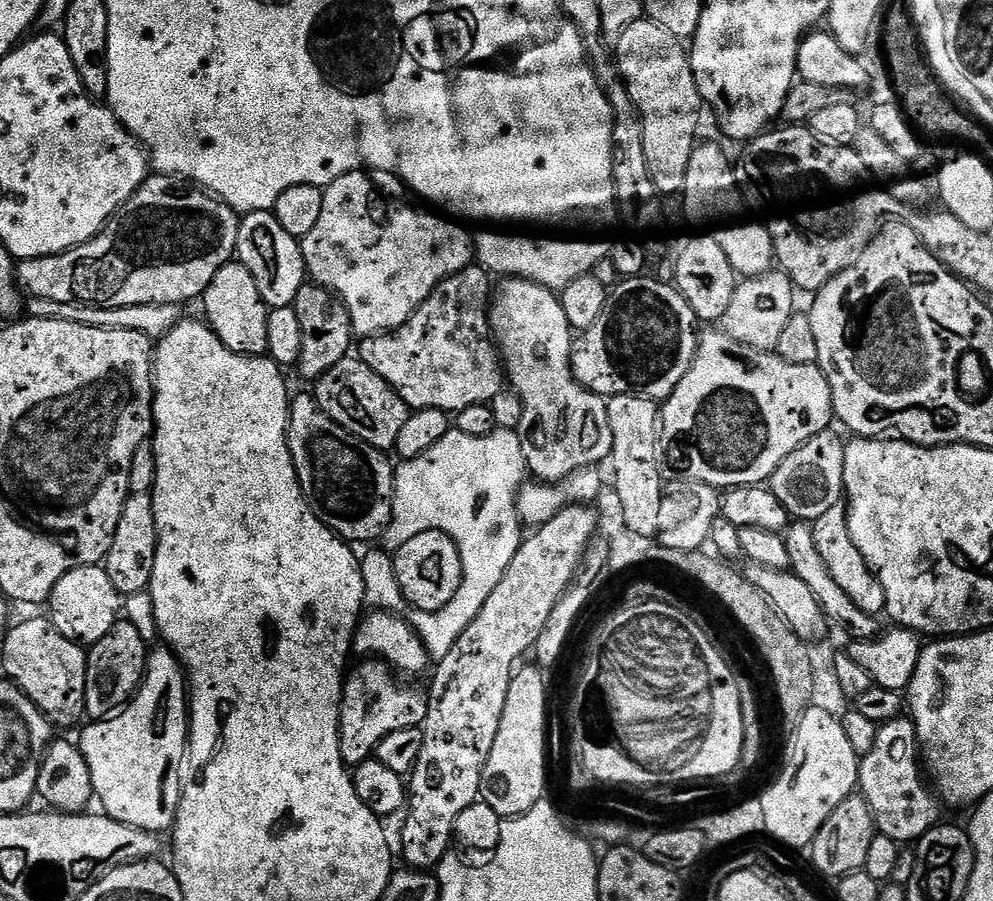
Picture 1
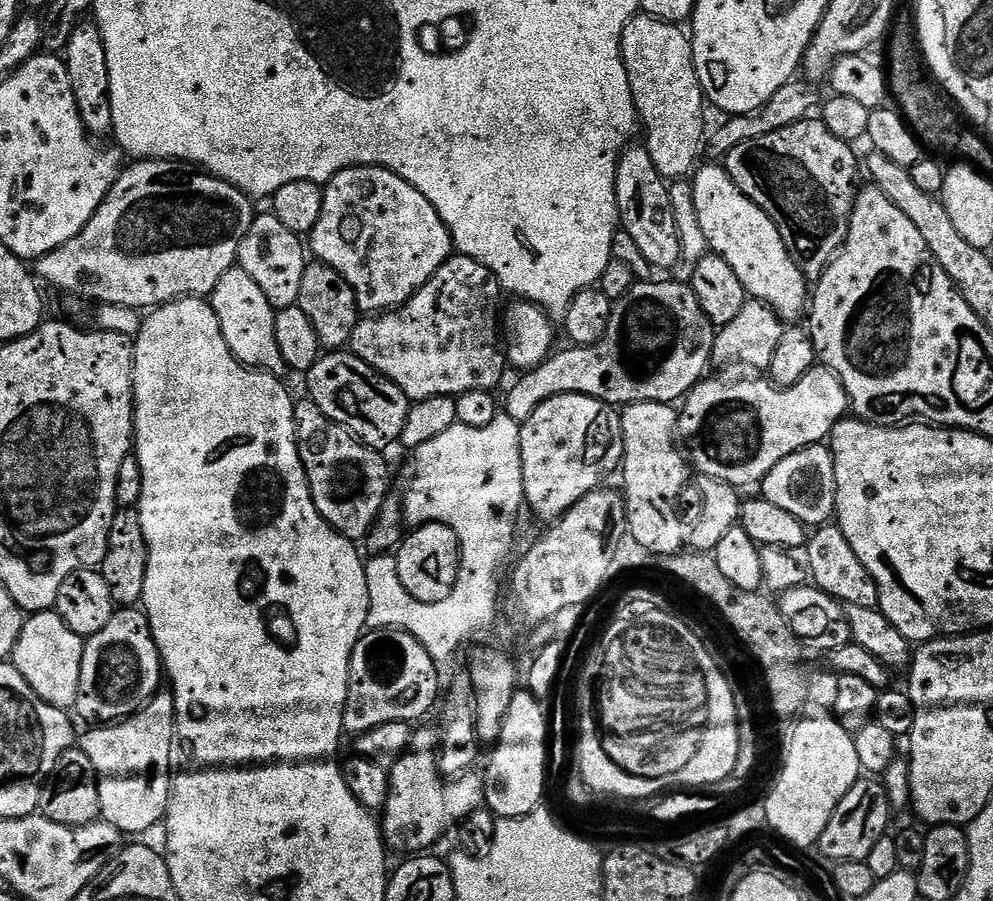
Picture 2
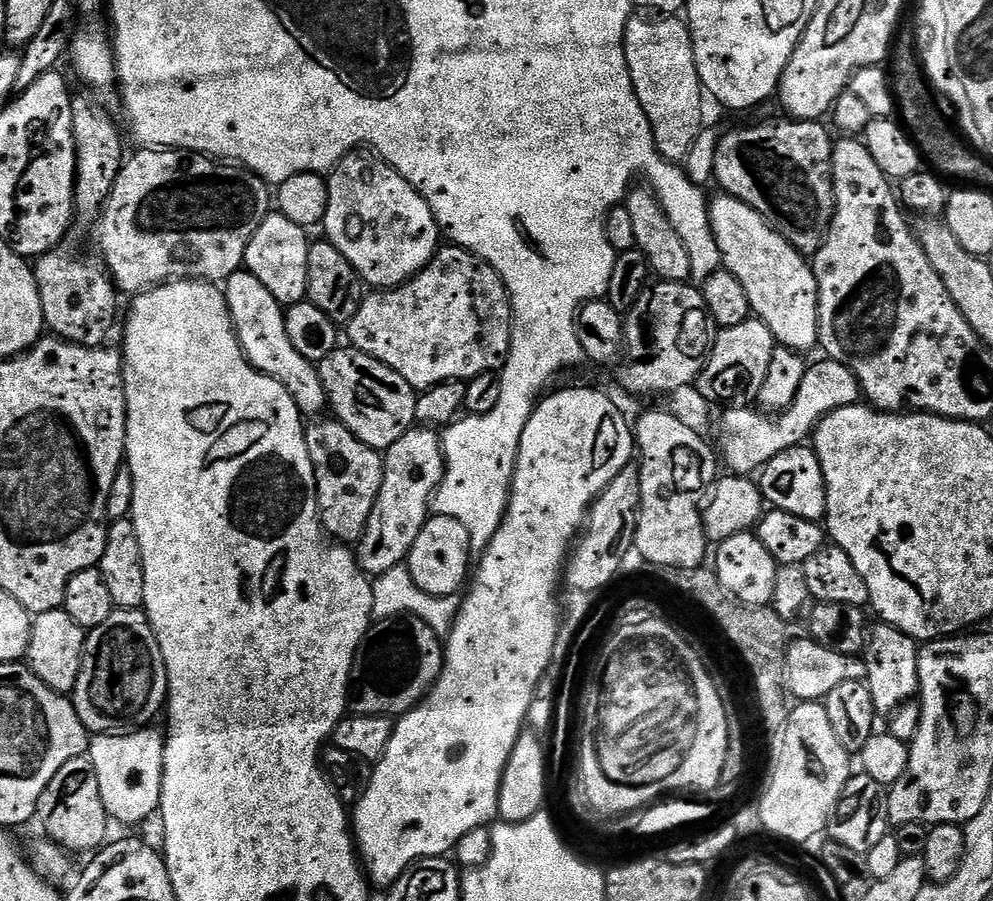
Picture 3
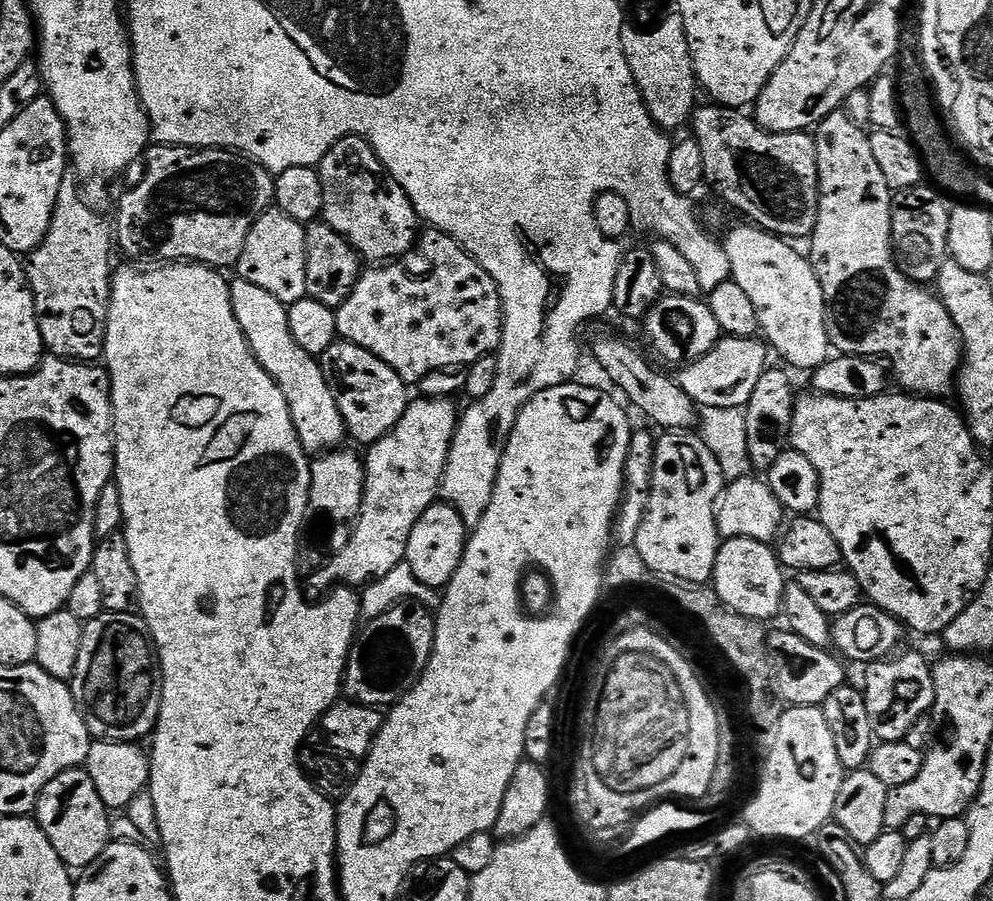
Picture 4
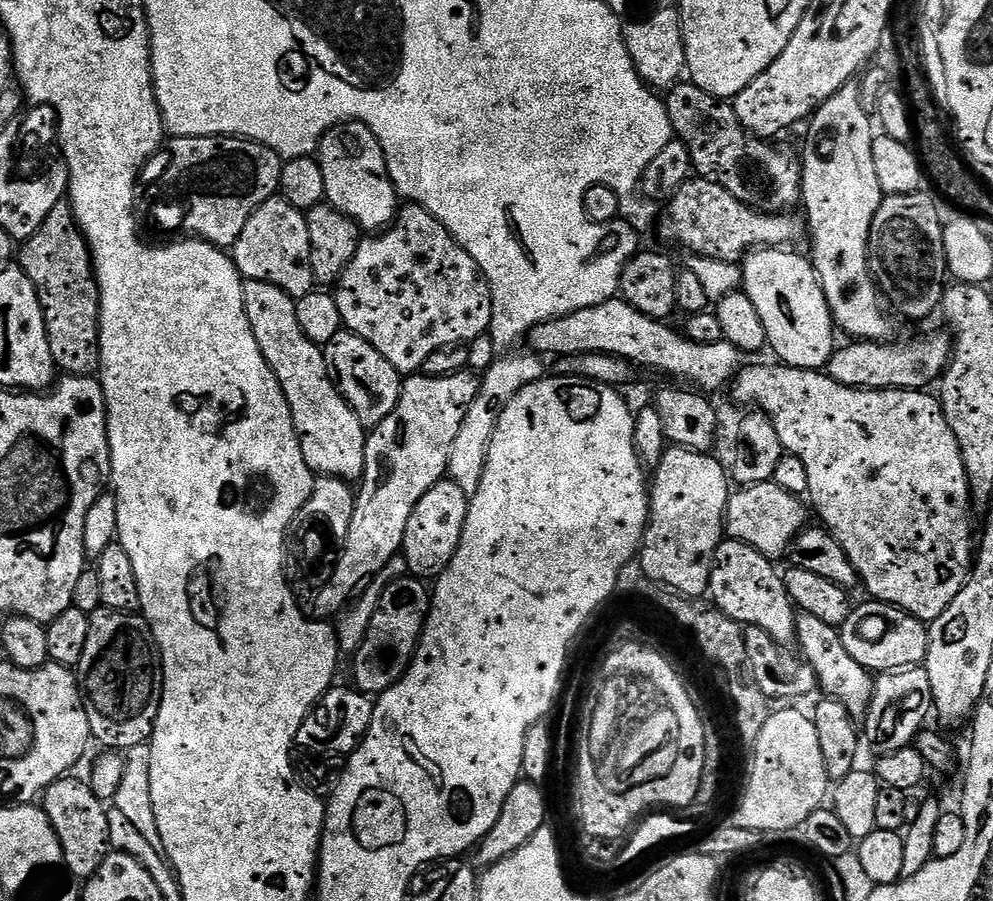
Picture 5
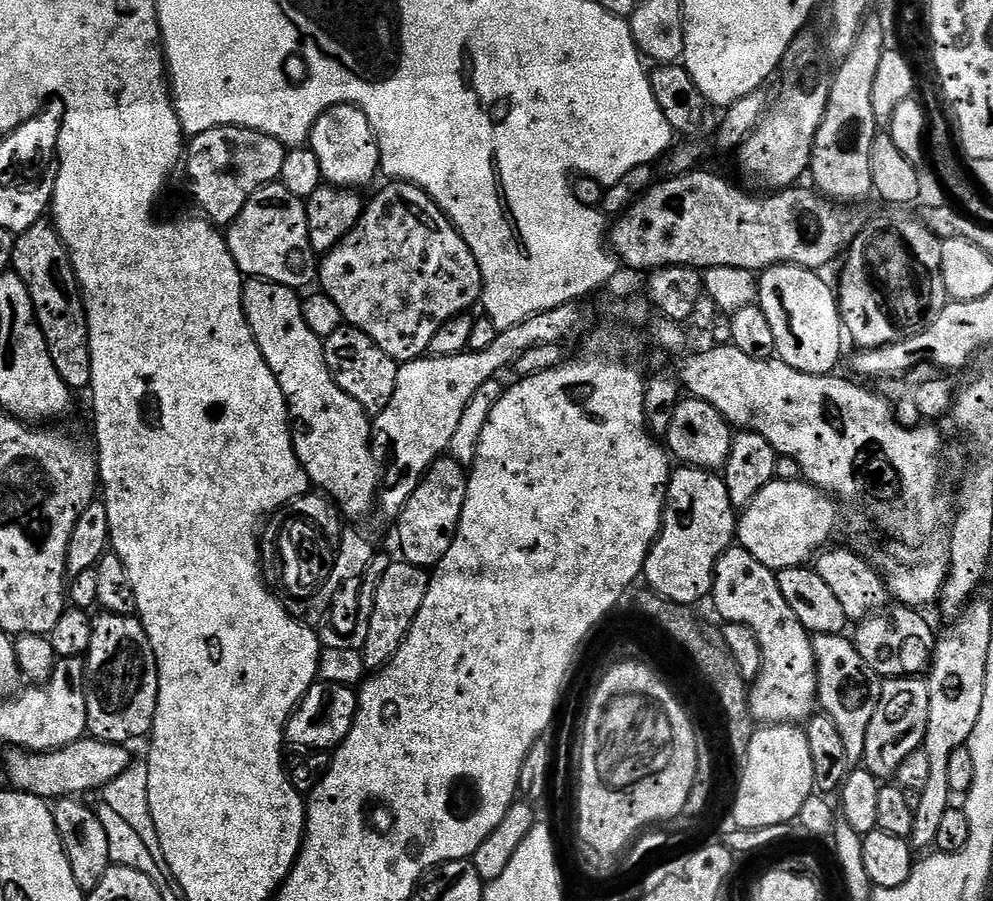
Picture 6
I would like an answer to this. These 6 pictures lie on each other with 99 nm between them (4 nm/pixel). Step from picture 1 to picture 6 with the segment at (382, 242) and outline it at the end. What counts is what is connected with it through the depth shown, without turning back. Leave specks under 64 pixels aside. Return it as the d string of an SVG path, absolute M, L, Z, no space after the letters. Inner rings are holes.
M339 104L323 112L318 122L314 122L308 144L318 158L318 166L322 166L322 174L329 185L364 190L380 172L380 151L370 118L366 118L364 111L353 104Z

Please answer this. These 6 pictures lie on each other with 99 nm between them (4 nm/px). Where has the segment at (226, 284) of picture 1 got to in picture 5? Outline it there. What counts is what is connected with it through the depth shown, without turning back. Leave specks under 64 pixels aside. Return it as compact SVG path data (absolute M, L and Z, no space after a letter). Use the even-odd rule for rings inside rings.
M244 280L244 309L250 318L254 338L258 338L258 346L266 362L278 378L282 394L286 394L306 466L320 476L359 481L364 474L365 426L329 376L323 347L310 342L310 338L302 334L302 326L298 326L296 300L273 284Z

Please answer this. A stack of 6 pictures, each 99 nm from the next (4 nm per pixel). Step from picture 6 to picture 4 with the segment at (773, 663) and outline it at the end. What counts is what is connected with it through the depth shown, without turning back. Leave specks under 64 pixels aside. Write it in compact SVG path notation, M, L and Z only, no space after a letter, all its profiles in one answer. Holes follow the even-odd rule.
M730 538L724 540L720 545L711 583L714 585L720 601L730 610L751 620L768 622L771 616L779 617L784 607L784 586L786 583L784 575L786 575L785 569L782 567L780 557L774 551L772 544L763 544L754 538Z

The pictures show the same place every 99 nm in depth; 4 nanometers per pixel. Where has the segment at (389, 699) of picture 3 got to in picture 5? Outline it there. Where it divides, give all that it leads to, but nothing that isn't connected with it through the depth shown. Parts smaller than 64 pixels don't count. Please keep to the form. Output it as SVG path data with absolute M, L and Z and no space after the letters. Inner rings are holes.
M407 574L399 579L387 581L374 616L366 630L365 640L354 653L352 664L355 687L365 694L379 694L394 686L412 665L420 635L432 605L432 594L425 581Z

